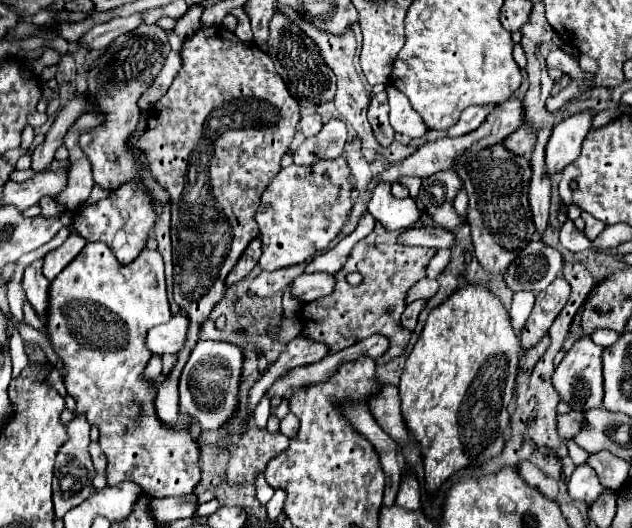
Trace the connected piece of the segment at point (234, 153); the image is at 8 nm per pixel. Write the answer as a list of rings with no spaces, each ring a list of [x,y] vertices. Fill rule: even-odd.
[[[223,26],[199,28],[191,38],[187,38],[187,40],[183,42],[181,58],[183,58],[183,68],[181,68],[179,74],[175,76],[175,80],[173,80],[171,88],[167,90],[167,94],[151,108],[149,118],[147,118],[147,130],[145,130],[145,134],[139,138],[139,144],[137,144],[139,150],[143,152],[143,158],[145,158],[145,160],[143,160],[143,168],[149,172],[151,180],[157,182],[157,184],[169,194],[169,202],[171,202],[171,238],[173,238],[173,270],[175,270],[173,300],[187,312],[189,322],[191,322],[191,324],[189,324],[189,332],[187,332],[185,346],[181,348],[181,352],[177,352],[177,362],[175,362],[175,366],[171,368],[171,372],[165,376],[165,380],[159,384],[159,396],[155,398],[155,412],[157,412],[159,420],[163,420],[163,424],[167,424],[167,428],[175,428],[175,424],[181,422],[179,412],[177,412],[177,410],[179,410],[179,392],[177,392],[179,374],[181,374],[181,370],[183,370],[183,366],[185,366],[185,362],[187,362],[187,358],[189,358],[189,354],[191,354],[191,348],[195,348],[195,344],[197,344],[197,340],[199,340],[199,330],[201,330],[203,322],[209,318],[211,310],[213,310],[213,308],[219,304],[219,300],[225,296],[225,290],[227,290],[225,278],[227,278],[227,274],[233,270],[233,266],[237,264],[239,256],[241,256],[243,250],[249,246],[249,242],[259,236],[259,228],[257,228],[257,222],[255,222],[255,212],[257,212],[257,208],[259,208],[261,194],[263,194],[263,190],[267,188],[267,184],[273,180],[273,176],[281,170],[279,162],[281,162],[283,154],[287,154],[289,144],[291,144],[291,140],[293,140],[293,134],[295,134],[295,130],[297,130],[297,122],[299,122],[299,118],[301,118],[301,116],[299,116],[299,106],[297,106],[297,102],[291,98],[291,94],[289,94],[289,90],[285,88],[281,76],[275,72],[275,66],[273,66],[271,58],[269,58],[265,52],[261,52],[255,42],[243,42],[243,40],[239,40],[233,32],[225,30]],[[217,210],[221,210],[221,214],[227,218],[229,226],[193,226],[193,212],[195,212],[195,214],[201,212],[201,214],[209,216],[211,212],[217,212]]]

